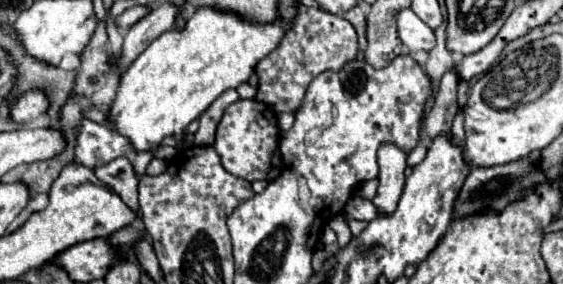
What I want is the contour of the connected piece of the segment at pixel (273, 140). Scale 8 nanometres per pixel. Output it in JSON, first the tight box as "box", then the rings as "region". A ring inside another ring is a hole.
{"box":[213,100,279,182],"region":[[[237,100],[231,106],[227,106],[223,120],[217,128],[217,138],[213,148],[221,156],[223,168],[247,182],[265,180],[267,172],[271,168],[273,152],[277,150],[279,140],[279,126],[277,126],[277,114],[263,102],[257,100]]]}

